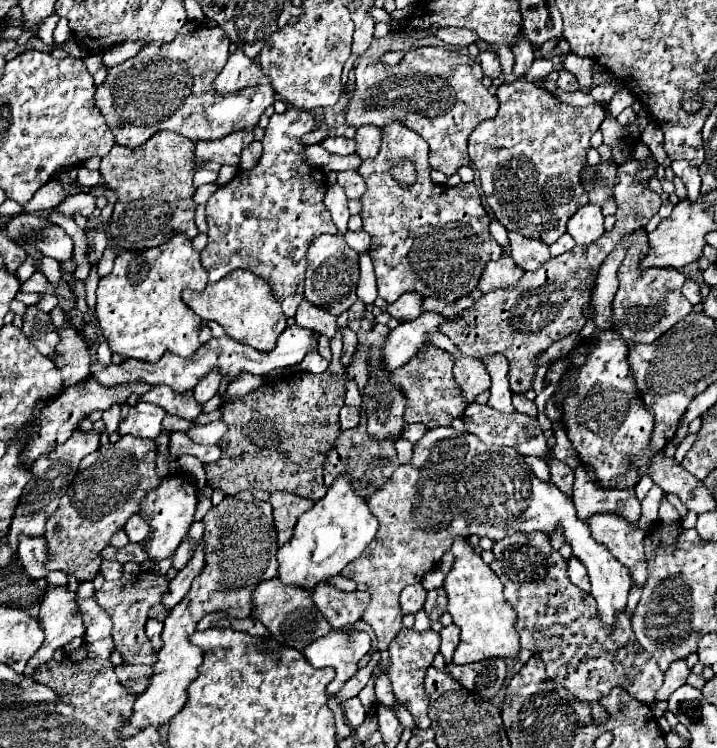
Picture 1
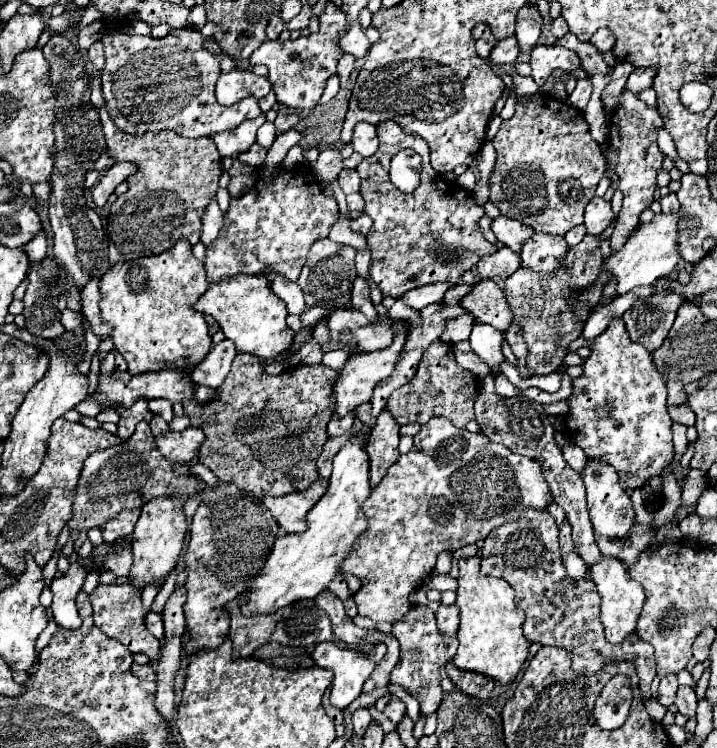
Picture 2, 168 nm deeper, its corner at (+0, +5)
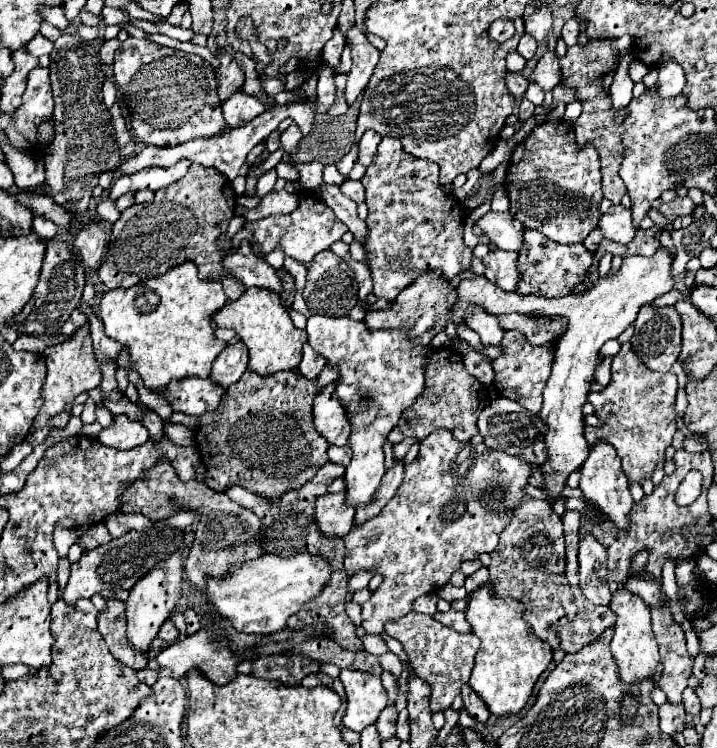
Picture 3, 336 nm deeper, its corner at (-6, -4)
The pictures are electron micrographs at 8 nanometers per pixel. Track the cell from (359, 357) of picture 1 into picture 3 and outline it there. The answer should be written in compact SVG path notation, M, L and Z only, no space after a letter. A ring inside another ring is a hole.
M328 384L314 400L314 426L328 444L346 446L350 436L350 420L346 408L336 396L336 386Z

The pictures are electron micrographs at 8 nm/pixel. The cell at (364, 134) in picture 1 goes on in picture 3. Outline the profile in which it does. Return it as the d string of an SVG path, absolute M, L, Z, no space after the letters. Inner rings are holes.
M374 130L364 132L364 136L360 140L360 160L358 160L362 166L370 166L374 162L380 140L382 140L382 136L378 136Z

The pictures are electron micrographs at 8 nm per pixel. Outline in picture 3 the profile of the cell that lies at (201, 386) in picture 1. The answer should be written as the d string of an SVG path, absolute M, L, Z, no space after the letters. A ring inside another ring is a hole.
M236 342L232 346L226 346L220 356L212 364L212 374L210 380L222 388L232 386L244 370L248 368L248 356L246 356L246 346L242 342Z

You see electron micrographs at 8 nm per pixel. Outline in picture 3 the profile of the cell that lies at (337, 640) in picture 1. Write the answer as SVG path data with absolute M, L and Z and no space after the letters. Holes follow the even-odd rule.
M342 668L340 680L346 688L346 712L342 716L342 724L354 732L360 732L368 724L374 724L382 708L386 708L386 690L380 676L370 672Z

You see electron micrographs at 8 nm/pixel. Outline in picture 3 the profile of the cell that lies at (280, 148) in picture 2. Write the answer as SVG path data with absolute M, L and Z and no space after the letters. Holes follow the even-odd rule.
M272 168L272 170L266 172L266 174L268 174L270 180L266 180L266 176L262 176L262 178L258 180L258 186L256 186L256 188L258 188L258 198L262 198L264 194L268 194L268 192L274 190L274 184L276 184L276 178L278 178L278 176L276 176L276 170Z

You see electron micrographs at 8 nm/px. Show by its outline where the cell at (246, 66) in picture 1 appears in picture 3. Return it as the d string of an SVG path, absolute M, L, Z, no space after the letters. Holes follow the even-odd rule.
M242 90L234 92L226 102L222 102L222 114L226 120L226 126L238 128L256 116L260 116L266 110L266 106L256 98Z

